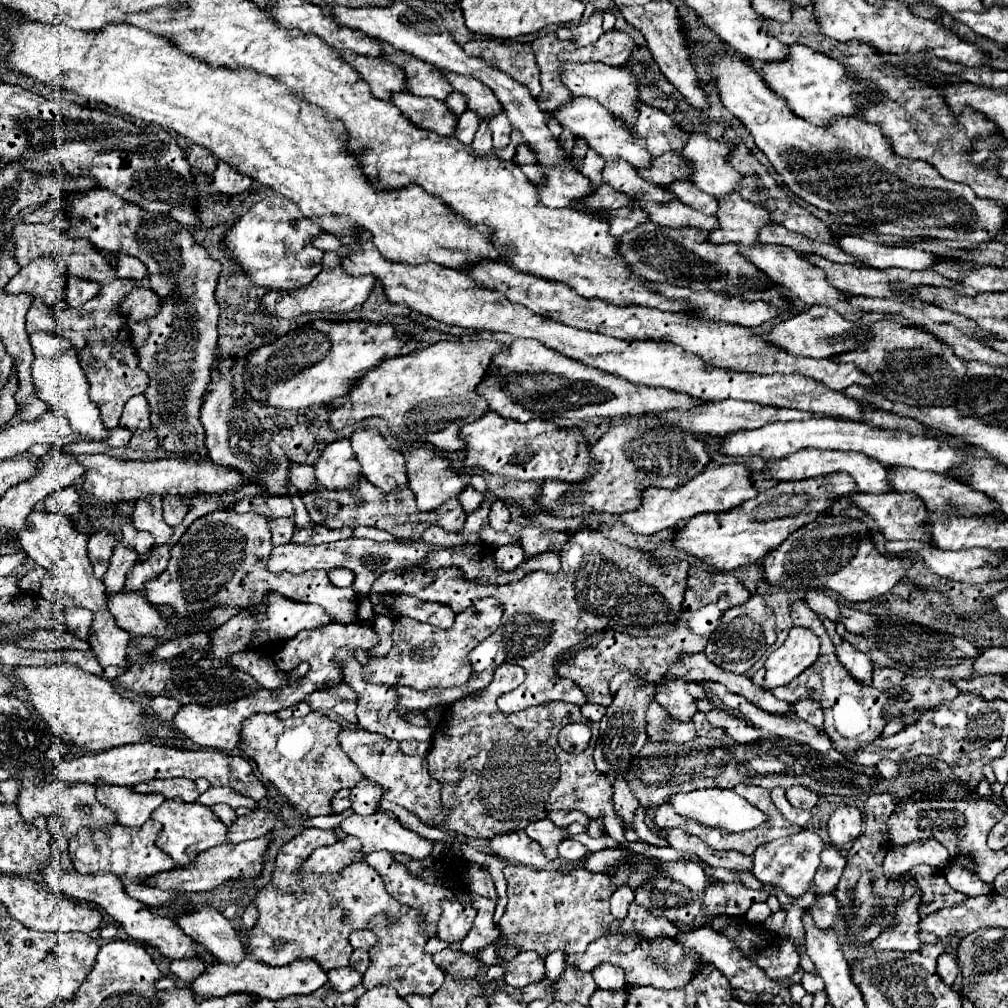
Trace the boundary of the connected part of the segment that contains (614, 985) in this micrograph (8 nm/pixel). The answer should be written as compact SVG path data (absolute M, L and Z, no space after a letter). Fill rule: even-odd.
M600 964L594 968L592 974L594 974L598 988L602 988L602 990L610 990L610 992L626 990L624 972L620 972L620 968L616 968L612 964Z

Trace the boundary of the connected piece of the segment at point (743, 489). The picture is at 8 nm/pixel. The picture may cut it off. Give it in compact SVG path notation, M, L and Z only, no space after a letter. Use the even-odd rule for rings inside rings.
M728 464L728 466L712 466L704 472L700 472L696 478L692 478L688 484L664 490L664 488L646 488L642 492L642 504L640 508L626 512L620 516L620 522L630 528L630 532L636 534L654 534L666 528L674 528L680 522L702 514L702 512L726 512L730 508L740 506L744 500L754 498L756 492L752 488L750 480L750 468L744 464Z

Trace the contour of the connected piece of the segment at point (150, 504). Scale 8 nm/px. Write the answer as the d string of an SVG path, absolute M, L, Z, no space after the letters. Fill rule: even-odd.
M152 496L136 502L136 510L132 514L132 524L138 530L146 530L154 536L154 546L168 544L172 538L172 528L162 520L162 498Z

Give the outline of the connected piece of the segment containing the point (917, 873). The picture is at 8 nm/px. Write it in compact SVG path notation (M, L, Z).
M914 866L910 870L910 874L916 878L916 880L922 880L924 878L924 893L922 900L926 900L928 904L919 909L919 916L924 918L944 906L954 906L954 904L960 904L966 896L952 890L944 878L944 870L936 870L932 866Z

